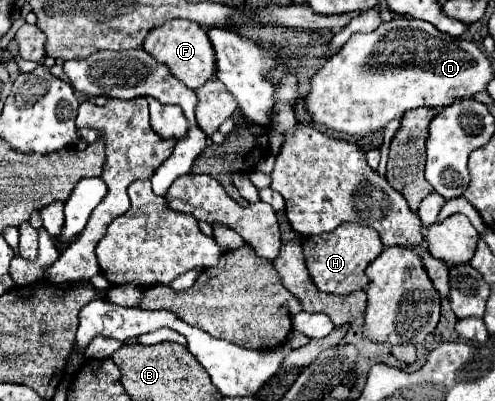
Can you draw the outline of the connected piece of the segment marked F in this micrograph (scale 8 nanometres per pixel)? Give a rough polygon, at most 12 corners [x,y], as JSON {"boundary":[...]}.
{"boundary":[[186,19],[152,29],[144,49],[186,87],[216,79],[206,31]]}

